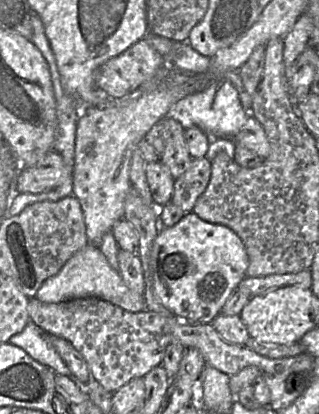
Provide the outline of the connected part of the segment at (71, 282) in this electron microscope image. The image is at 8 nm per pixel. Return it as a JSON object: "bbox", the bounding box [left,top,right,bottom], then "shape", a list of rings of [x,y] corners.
{"bbox":[36,242,147,313],"shape":[[[89,242],[87,246],[75,253],[56,275],[43,282],[36,297],[44,303],[60,303],[77,298],[96,297],[133,313],[147,309],[144,296],[132,292],[119,271],[111,267],[100,247],[90,245]]]}

